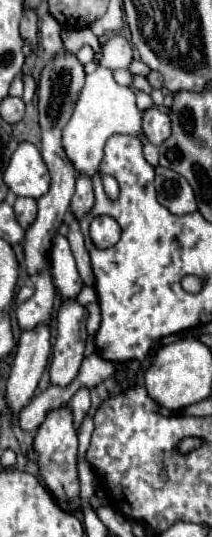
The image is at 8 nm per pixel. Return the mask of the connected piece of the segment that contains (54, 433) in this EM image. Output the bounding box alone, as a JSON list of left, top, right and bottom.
[34,406,82,512]

